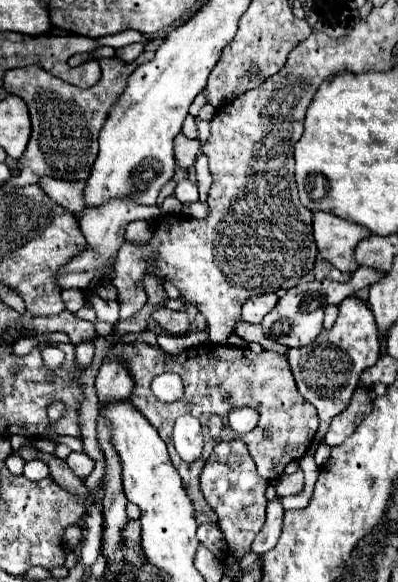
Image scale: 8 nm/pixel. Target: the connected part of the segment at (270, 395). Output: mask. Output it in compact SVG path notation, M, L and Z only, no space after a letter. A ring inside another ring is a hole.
M118 343L110 351L116 353L122 361L126 361L136 383L130 401L148 419L148 423L160 433L162 441L168 445L170 459L178 469L186 493L194 503L194 517L198 519L198 525L218 523L218 515L214 515L212 507L206 503L200 491L200 473L217 440L206 433L206 445L202 457L194 463L184 463L172 445L172 427L176 417L190 413L200 419L202 427L208 427L210 415L220 415L224 423L222 439L232 441L236 439L236 433L228 427L228 411L234 407L254 407L260 413L260 421L252 431L242 435L242 440L248 445L250 455L254 457L258 473L266 479L280 477L284 467L290 461L304 457L312 445L314 433L318 429L318 413L314 411L314 405L306 403L306 399L298 393L286 355L274 351L252 353L246 347L230 347L230 345L214 345L214 343L204 343L200 347L192 347L176 355L164 353L158 347L148 343L134 343L134 345ZM164 371L178 373L184 383L184 395L174 403L164 403L156 399L150 389L152 379Z

